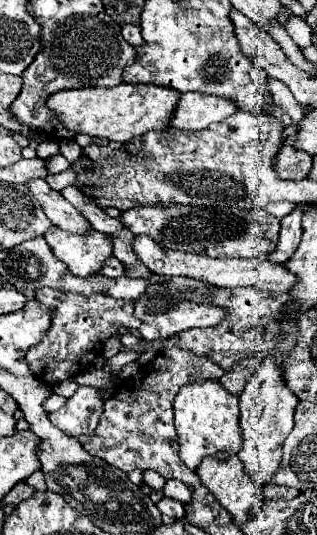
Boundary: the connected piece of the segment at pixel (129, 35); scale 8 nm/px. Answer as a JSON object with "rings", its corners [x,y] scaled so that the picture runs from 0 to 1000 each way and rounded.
{"rings":[[[388,45],[382,49],[382,64],[413,86],[445,86],[451,82],[451,71],[445,71],[438,60],[445,60],[445,52],[426,49],[426,45]]]}

